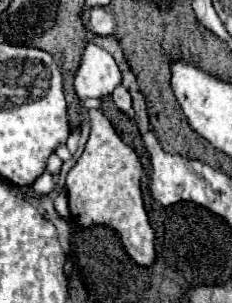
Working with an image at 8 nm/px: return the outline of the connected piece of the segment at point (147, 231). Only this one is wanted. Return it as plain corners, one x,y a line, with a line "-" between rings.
90,110
88,116
90,116
90,138
84,146
82,156
66,176
70,216
82,228
98,224
114,228
120,234
120,240
130,258
140,266
150,266
156,254
154,254
154,230
150,228
140,194
142,164
136,152
120,140
114,126
100,110

